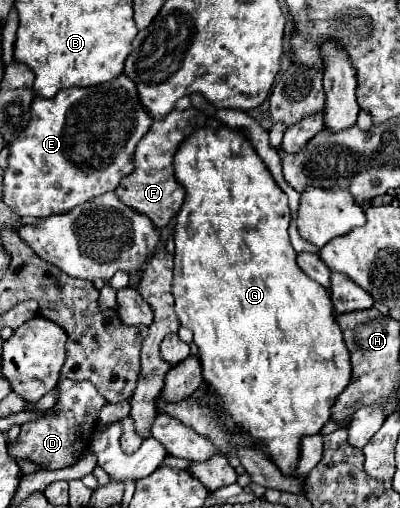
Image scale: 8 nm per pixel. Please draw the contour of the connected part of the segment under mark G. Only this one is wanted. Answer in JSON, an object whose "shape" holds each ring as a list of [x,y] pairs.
{"shape":[[[201,127],[195,129],[189,137],[183,139],[179,145],[175,157],[173,157],[173,173],[177,183],[185,189],[185,203],[181,211],[177,213],[177,225],[173,231],[175,237],[175,267],[173,267],[173,297],[175,297],[175,313],[179,317],[179,323],[193,331],[193,341],[199,347],[199,361],[203,367],[203,379],[211,385],[213,391],[219,393],[223,399],[223,405],[227,407],[227,413],[233,417],[233,421],[241,427],[245,427],[255,439],[267,445],[271,461],[279,465],[281,471],[287,471],[291,475],[291,467],[295,467],[295,459],[299,459],[299,439],[303,435],[319,433],[319,429],[329,421],[329,409],[335,403],[335,395],[347,387],[351,379],[351,363],[349,363],[349,351],[343,343],[343,335],[339,325],[333,317],[331,307],[331,295],[325,287],[303,275],[299,265],[295,263],[297,253],[293,251],[287,235],[289,227],[289,205],[287,195],[273,179],[271,171],[263,163],[263,159],[257,155],[255,147],[251,145],[249,137],[243,133],[243,129],[231,129],[231,127]]]}

